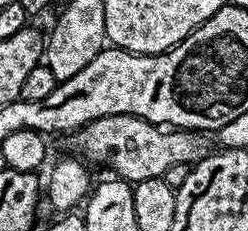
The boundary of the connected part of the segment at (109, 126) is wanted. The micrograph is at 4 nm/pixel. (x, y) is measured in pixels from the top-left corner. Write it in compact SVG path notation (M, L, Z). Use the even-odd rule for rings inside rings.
M130 114L103 116L99 120L80 126L68 135L70 155L92 164L114 170L118 179L136 184L152 178L164 178L171 164L196 164L205 157L207 147L196 133L180 128L166 128Z

